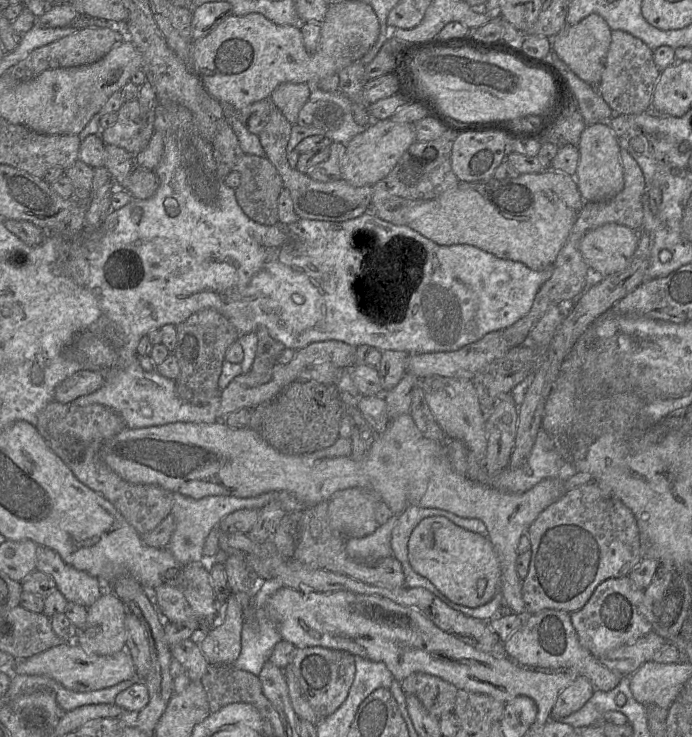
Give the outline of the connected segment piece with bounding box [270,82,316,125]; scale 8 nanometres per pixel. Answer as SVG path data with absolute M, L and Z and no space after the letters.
M282 83L271 94L271 102L282 112L291 124L296 124L299 112L309 101L312 87L316 84Z

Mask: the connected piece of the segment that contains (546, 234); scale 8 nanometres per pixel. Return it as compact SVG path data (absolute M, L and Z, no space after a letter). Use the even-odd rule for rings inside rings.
M547 169L540 173L521 174L517 178L507 178L498 180L494 177L478 182L459 182L454 188L438 196L435 199L426 201L422 205L415 207L407 213L407 226L419 232L424 237L432 240L436 244L450 246L456 244L468 244L478 247L498 258L521 262L532 270L542 271L551 268L556 258L567 241L570 232L577 221L584 206L584 200L578 189L573 176L560 171Z

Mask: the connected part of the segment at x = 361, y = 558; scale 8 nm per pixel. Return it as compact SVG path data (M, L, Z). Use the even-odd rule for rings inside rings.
M394 514L385 524L363 538L349 538L346 541L348 556L360 563L373 564L380 559L391 557L391 537L393 528L398 520Z

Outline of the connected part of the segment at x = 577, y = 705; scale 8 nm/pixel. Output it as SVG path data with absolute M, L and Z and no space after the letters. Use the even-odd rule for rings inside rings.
M576 676L557 697L550 720L559 721L579 710L592 696L594 687L584 676Z

